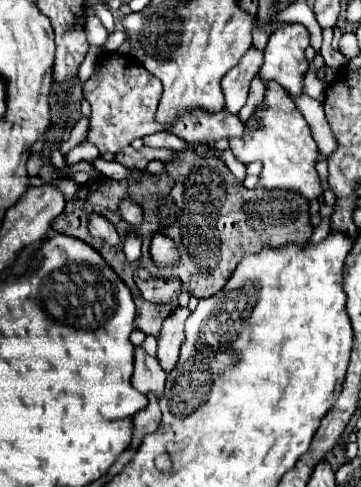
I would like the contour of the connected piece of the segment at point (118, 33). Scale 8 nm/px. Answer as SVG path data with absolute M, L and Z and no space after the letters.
M115 30L113 34L109 34L109 38L107 38L107 42L103 44L103 48L105 48L107 52L115 52L123 42L125 42L125 32L123 32L123 30Z

